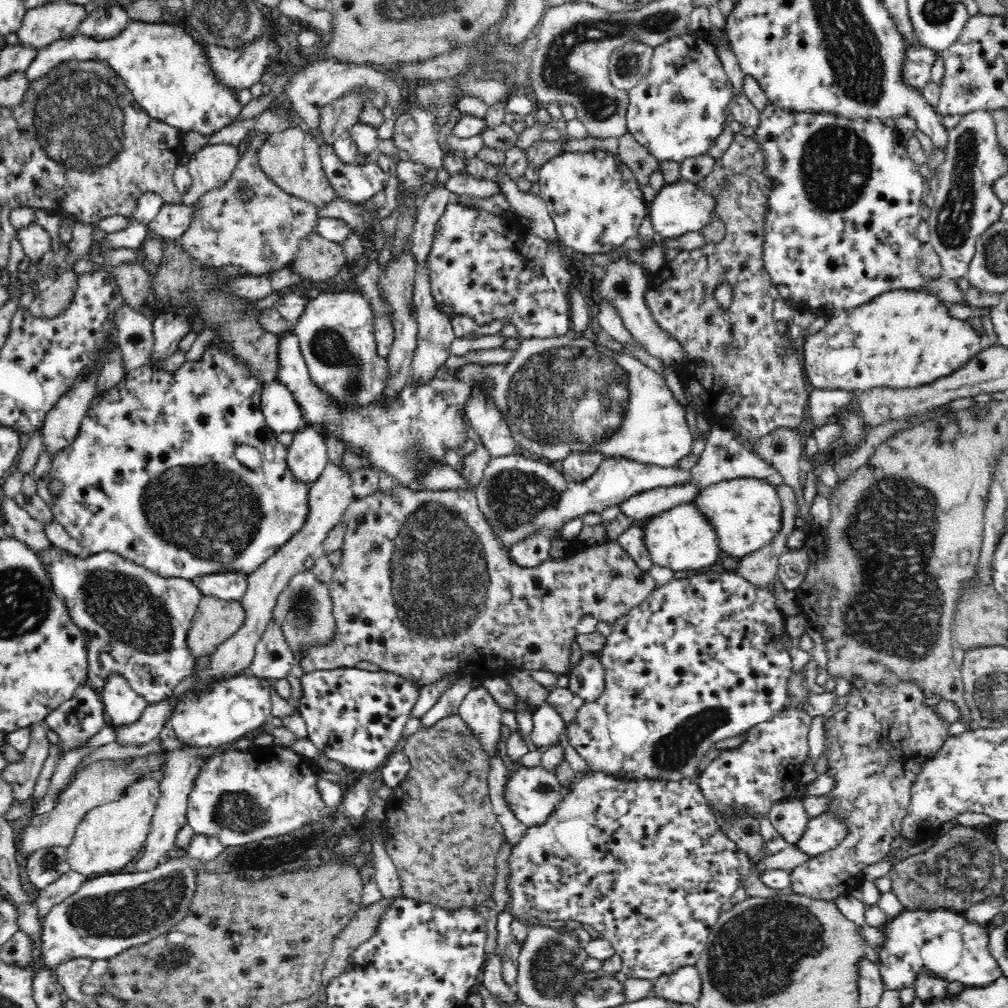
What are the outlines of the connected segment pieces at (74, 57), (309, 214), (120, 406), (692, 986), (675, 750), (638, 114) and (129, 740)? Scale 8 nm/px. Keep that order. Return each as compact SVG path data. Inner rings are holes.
M130 21L123 32L111 40L98 42L76 34L61 39L38 51L30 66L23 72L29 86L44 78L60 64L72 61L97 60L108 64L123 80L145 115L161 121L181 133L194 131L206 136L216 134L224 126L238 119L242 107L237 103L236 91L229 91L213 79L205 56L187 29L177 23L143 23Z
M253 134L232 178L224 186L204 194L196 203L194 222L179 240L201 263L215 267L236 264L245 274L256 277L270 274L288 267L296 259L301 239L316 231L320 207L284 192L270 182L257 165L256 148L268 135Z
M207 348L196 361L186 360L174 372L165 371L160 367L158 370L152 370L149 363L136 370L130 370L130 374L123 376L104 396L92 398L76 440L51 460L50 475L37 482L37 494L50 507L58 524L68 535L80 541L80 545L88 554L113 552L158 576L169 579L184 578L193 582L205 574L222 571L250 574L283 547L292 536L300 533L310 515L308 498L311 488L292 475L287 462L287 449L277 441L277 437L265 423L260 408L262 389L263 385L248 368L238 364L224 351L217 351L215 348ZM54 480L58 480L62 486L60 494L52 494L48 488Z
M695 965L680 968L669 976L652 981L651 995L681 1004L696 1004L702 995L702 978Z
M717 568L701 571L684 579L672 579L667 584L657 587L655 592L640 606L632 608L626 616L612 622L612 633L606 638L600 660L605 668L605 687L603 693L592 702L584 704L576 711L573 719L567 722L566 737L570 746L585 760L590 771L612 776L618 780L664 780L680 782L684 779L696 778L700 772L701 760L716 742L734 738L746 733L750 728L772 719L778 712L787 708L788 689L786 683L792 672L790 653L782 643L784 617L776 606L773 594L750 584L736 572L728 572Z
M680 34L656 46L645 77L629 90L627 130L659 162L708 155L726 128L726 113L736 92L711 40Z
M170 697L149 704L136 722L116 727L115 742L122 746L142 746L150 743L161 736L162 730L166 730L172 714L176 712L176 706L176 702L172 702Z

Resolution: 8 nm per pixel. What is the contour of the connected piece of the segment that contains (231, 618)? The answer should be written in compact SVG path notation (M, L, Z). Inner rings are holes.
M203 596L193 616L193 623L188 629L186 639L195 664L206 656L212 656L216 648L242 626L244 615L240 601L224 601Z

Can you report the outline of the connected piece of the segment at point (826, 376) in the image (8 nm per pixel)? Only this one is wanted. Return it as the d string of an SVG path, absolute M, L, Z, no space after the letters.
M895 290L883 292L856 308L833 312L824 328L806 336L803 344L804 370L814 389L861 392L873 388L914 388L948 376L980 349L980 334L968 322L952 318L936 294Z

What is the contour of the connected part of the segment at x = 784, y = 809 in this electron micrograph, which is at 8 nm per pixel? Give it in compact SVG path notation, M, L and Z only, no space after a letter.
M793 799L776 804L768 816L772 826L788 843L796 843L806 832L810 822L808 812L800 799Z

